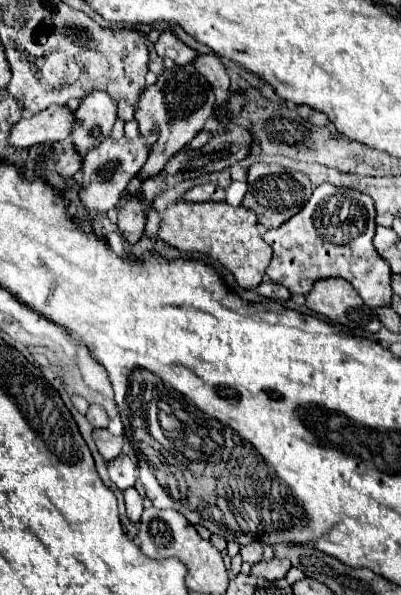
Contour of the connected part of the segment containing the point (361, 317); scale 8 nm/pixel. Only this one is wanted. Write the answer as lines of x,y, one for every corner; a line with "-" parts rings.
341,277
319,279
313,285
313,291
307,295
305,303
313,313
327,317
331,323
349,327
349,329
365,329
377,333
381,323
375,313
363,303
359,293
349,285
349,281

